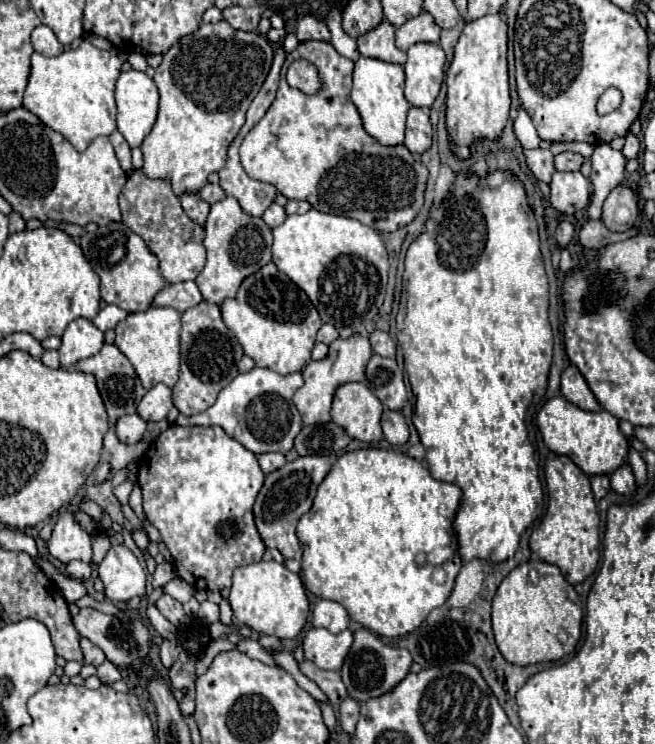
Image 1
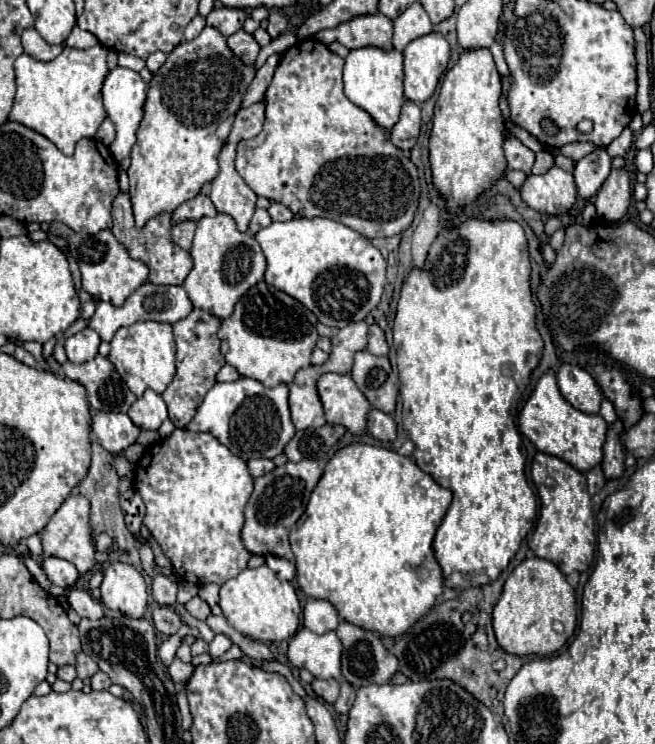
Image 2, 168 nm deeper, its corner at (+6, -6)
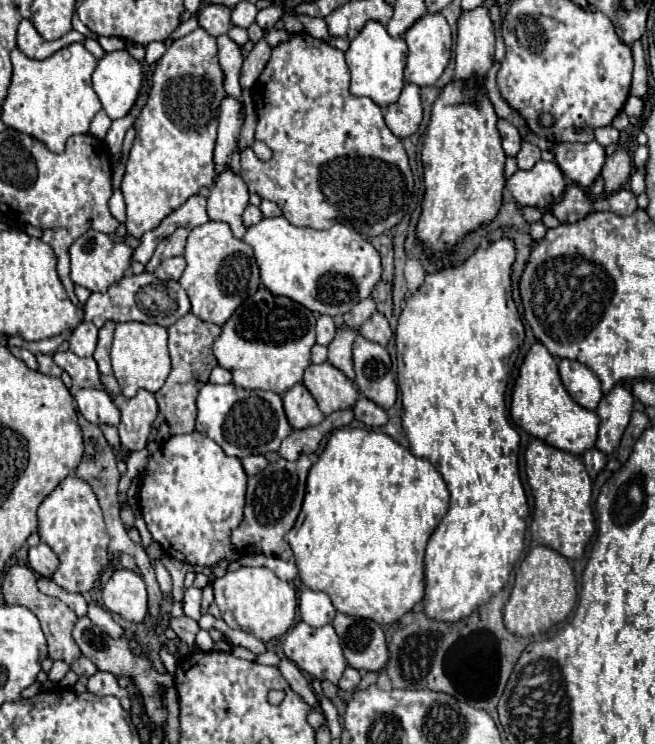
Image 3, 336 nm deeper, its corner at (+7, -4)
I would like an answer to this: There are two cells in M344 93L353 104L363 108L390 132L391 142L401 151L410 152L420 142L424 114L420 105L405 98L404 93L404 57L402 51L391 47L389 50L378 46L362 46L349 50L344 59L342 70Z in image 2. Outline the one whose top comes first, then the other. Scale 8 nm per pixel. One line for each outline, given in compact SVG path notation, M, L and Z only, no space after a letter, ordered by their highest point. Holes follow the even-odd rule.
M362 46L349 50L344 59L342 70L344 93L353 104L363 108L390 132L401 115L401 108L406 101L404 93L404 57L402 51L391 47L389 50L378 46Z
M406 99L401 108L401 115L395 126L391 128L391 142L401 151L410 152L420 142L420 129L422 128L424 115L420 105Z

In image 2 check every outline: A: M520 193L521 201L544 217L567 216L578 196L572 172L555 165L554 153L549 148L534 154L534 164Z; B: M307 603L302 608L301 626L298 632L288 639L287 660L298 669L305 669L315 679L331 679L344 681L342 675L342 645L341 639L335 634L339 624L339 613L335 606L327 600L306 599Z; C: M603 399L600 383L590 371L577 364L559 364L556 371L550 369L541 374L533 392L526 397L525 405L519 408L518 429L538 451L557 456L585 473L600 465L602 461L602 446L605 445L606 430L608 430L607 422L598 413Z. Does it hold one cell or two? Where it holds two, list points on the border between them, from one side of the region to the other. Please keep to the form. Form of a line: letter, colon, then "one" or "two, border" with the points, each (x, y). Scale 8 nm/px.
A: two, border (554, 165), (550, 166), (543, 173), (530, 174)
B: two, border (301, 626), (306, 626), (319, 634), (329, 630), (334, 631)
C: two, border (556, 371), (555, 377), (560, 393), (575, 408), (586, 413), (598, 413)

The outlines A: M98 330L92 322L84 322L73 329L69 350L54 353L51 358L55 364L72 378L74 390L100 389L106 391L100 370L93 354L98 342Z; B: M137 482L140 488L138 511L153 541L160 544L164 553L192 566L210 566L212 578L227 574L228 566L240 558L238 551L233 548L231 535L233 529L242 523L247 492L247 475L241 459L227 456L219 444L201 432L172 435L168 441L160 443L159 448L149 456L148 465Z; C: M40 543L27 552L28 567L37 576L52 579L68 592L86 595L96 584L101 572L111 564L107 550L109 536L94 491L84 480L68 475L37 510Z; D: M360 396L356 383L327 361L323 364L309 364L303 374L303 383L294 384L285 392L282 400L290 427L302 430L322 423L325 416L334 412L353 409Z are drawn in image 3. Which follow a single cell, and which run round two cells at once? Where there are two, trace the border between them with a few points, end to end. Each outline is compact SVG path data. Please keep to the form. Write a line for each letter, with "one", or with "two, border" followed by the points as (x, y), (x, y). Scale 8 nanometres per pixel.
A: two, border (69, 348), (77, 355), (92, 357)
B: one
C: two, border (40, 541), (43, 541), (59, 560), (58, 567), (51, 575), (51, 578)
D: two, border (303, 383), (319, 409), (325, 415)

